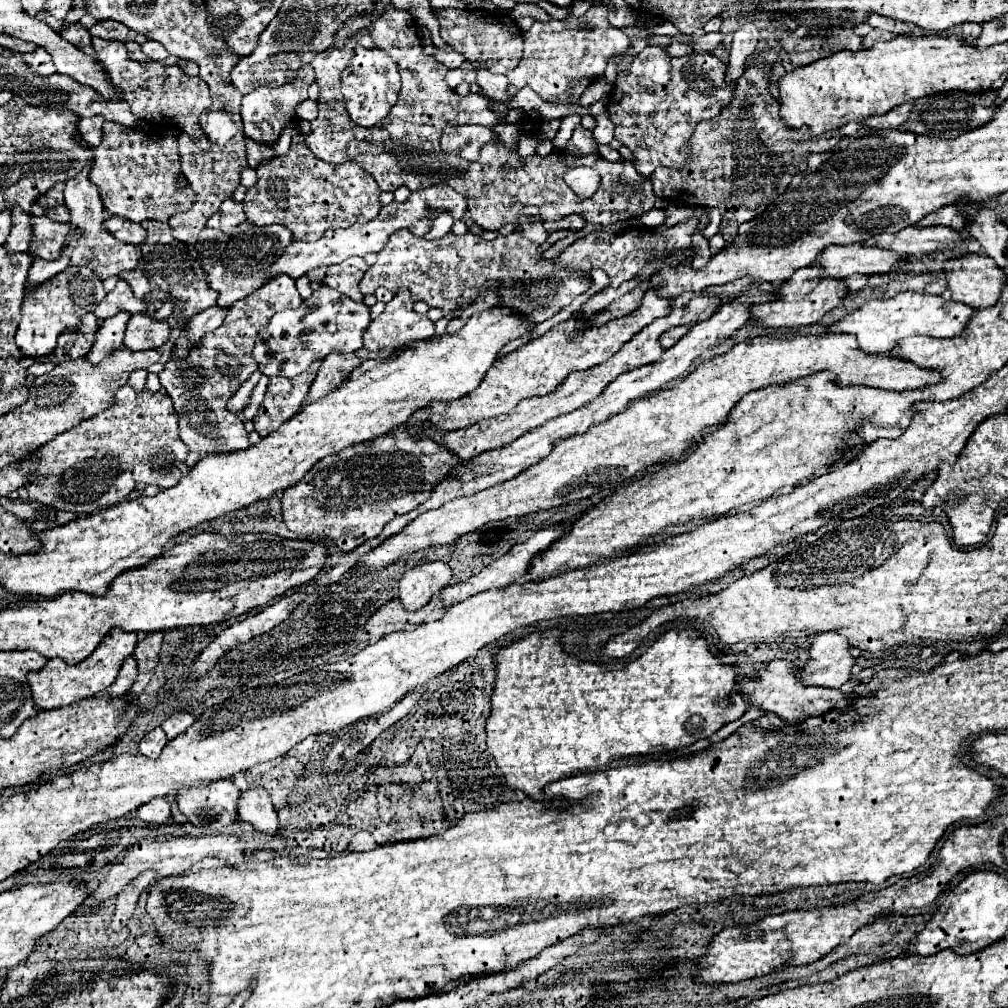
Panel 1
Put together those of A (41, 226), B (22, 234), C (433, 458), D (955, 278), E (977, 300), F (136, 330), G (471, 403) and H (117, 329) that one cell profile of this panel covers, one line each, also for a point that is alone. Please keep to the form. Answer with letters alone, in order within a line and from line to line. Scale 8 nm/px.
A
B
C
D E
F
G
H

